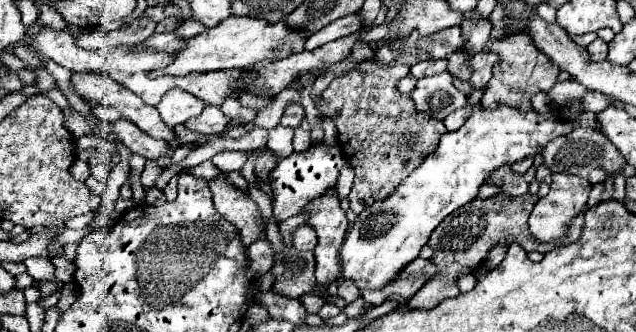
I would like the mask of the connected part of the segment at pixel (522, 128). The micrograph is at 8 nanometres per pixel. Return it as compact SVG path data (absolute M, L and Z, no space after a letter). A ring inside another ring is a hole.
M480 103L474 105L466 123L458 131L444 133L438 149L426 157L410 177L406 177L386 199L370 205L356 217L340 249L342 275L354 281L360 293L386 287L420 255L430 233L444 217L478 197L478 189L494 169L534 157L548 141L578 127L596 129L596 115L584 111L570 121L558 111L522 111L504 103L498 103L494 109L484 109Z

